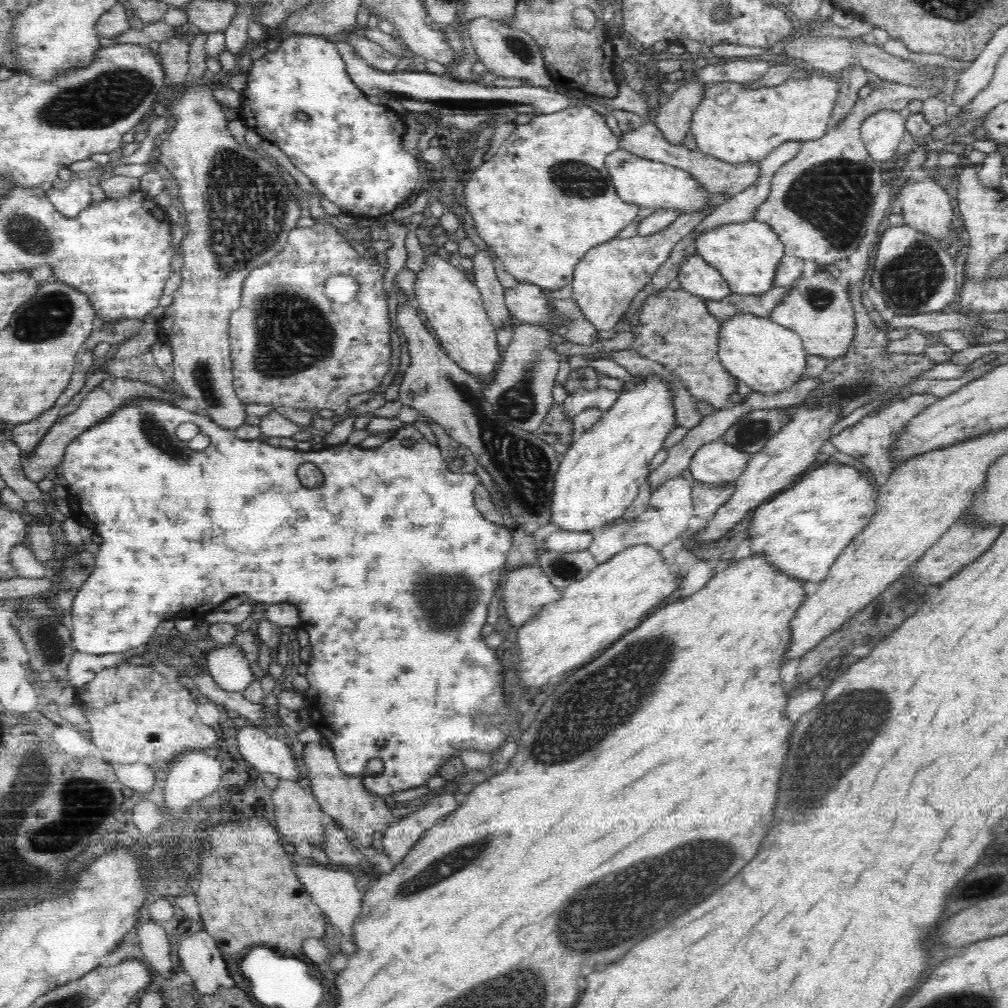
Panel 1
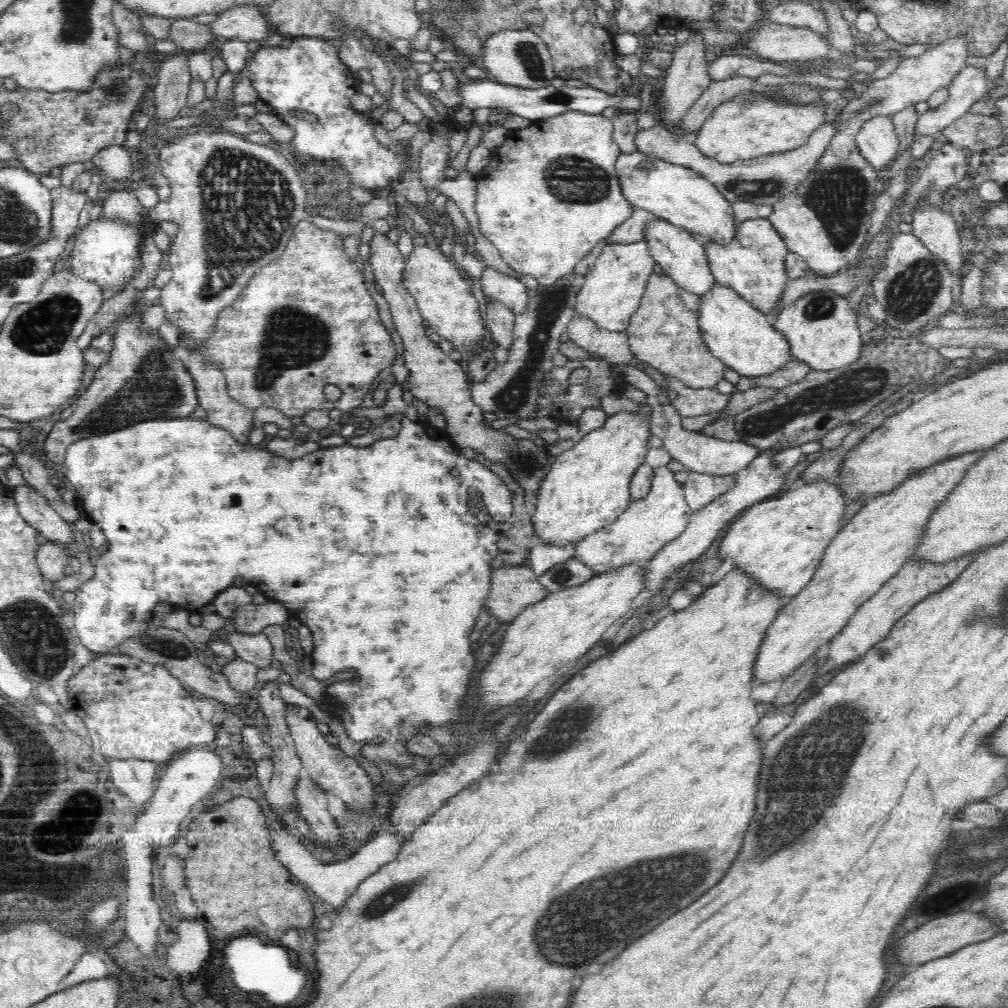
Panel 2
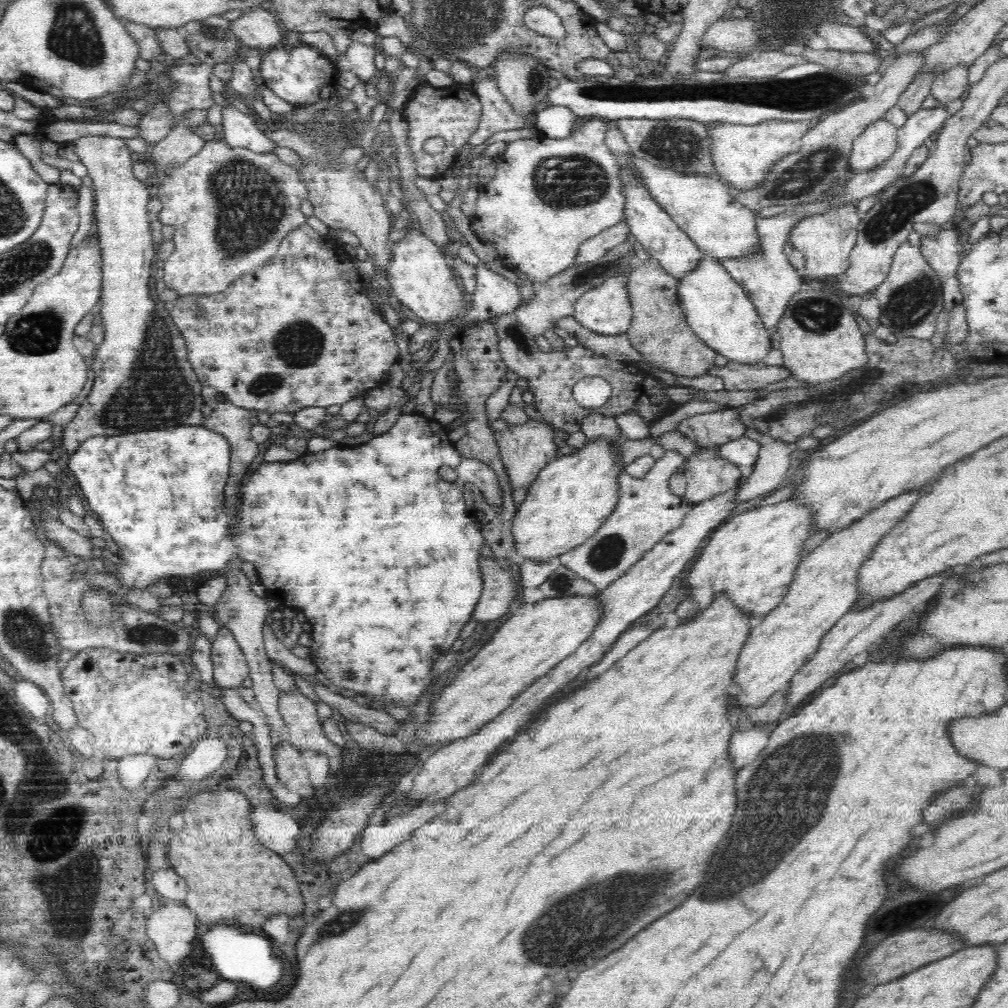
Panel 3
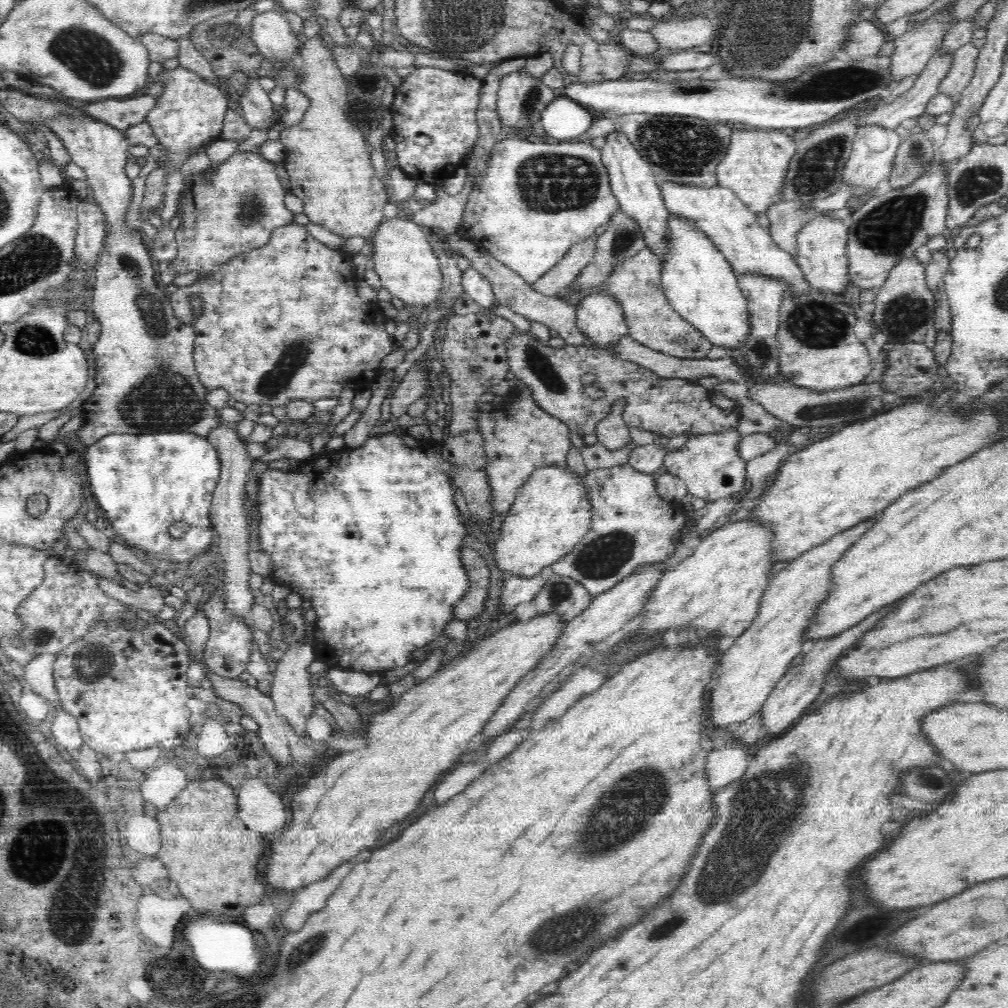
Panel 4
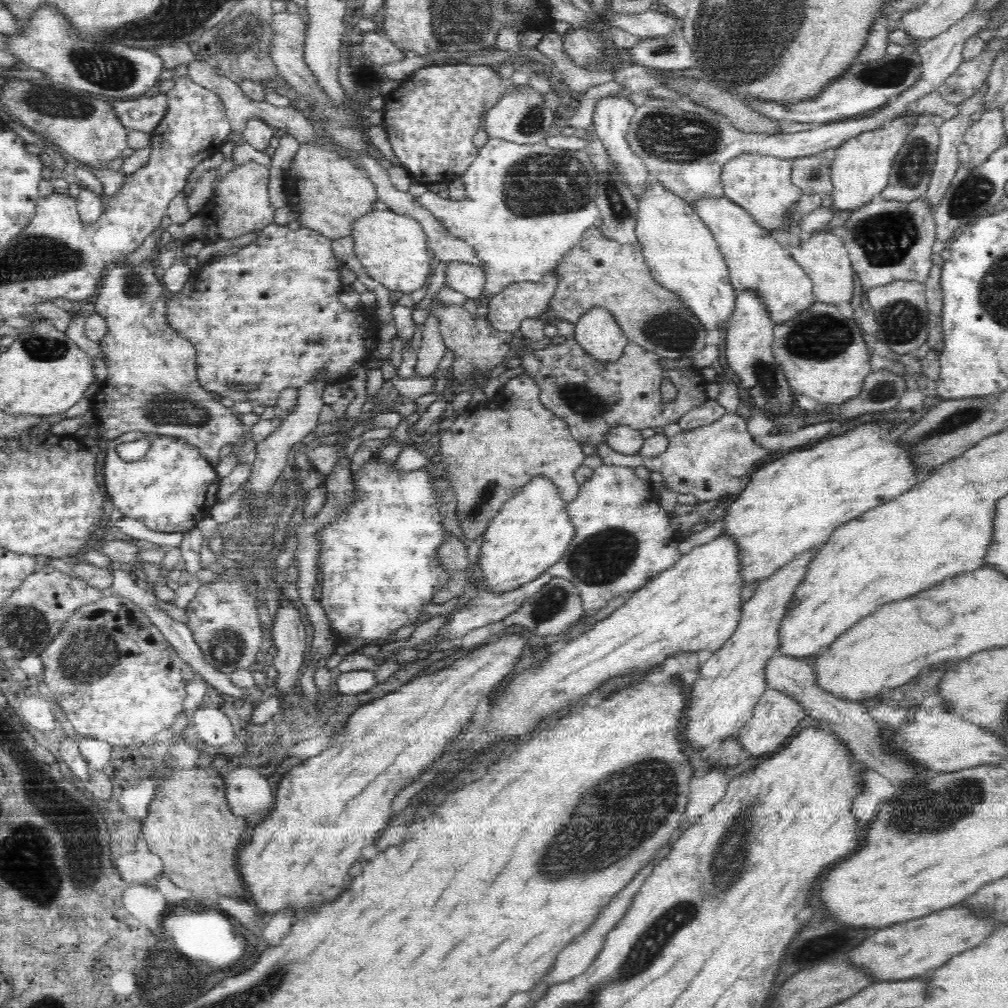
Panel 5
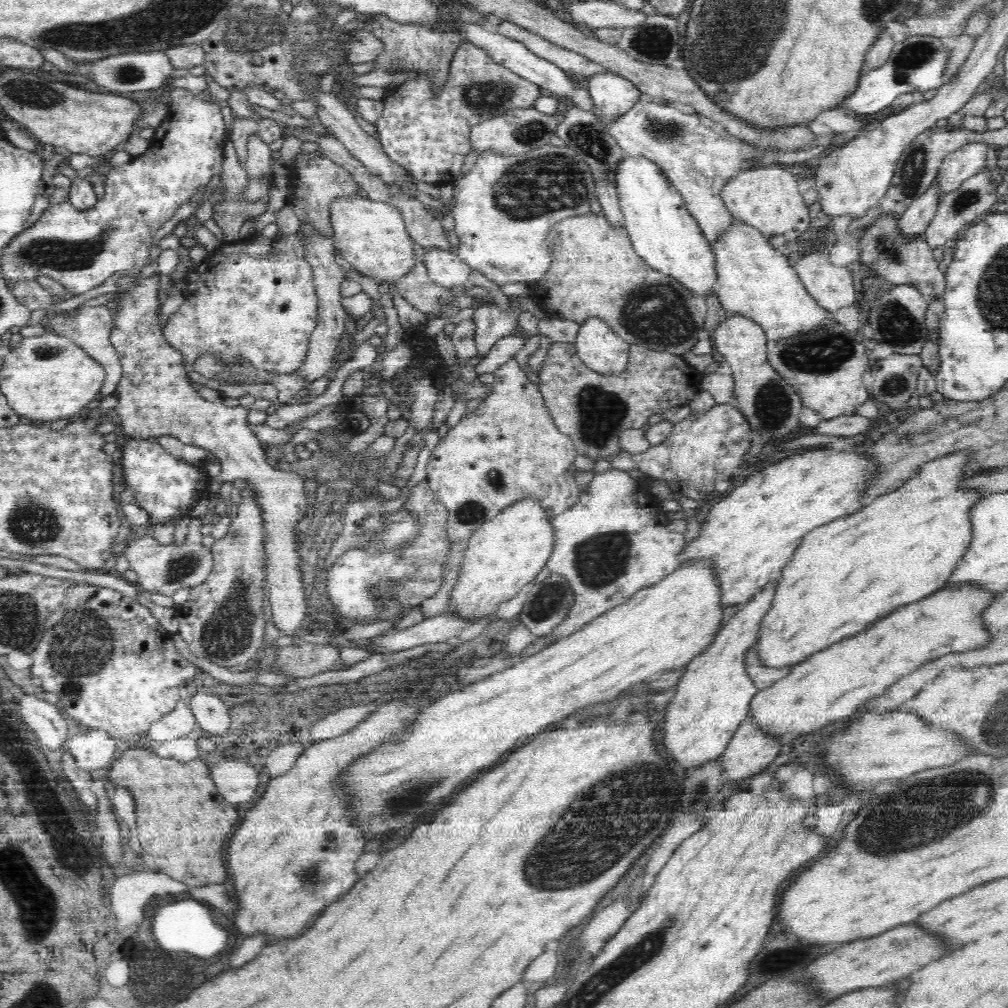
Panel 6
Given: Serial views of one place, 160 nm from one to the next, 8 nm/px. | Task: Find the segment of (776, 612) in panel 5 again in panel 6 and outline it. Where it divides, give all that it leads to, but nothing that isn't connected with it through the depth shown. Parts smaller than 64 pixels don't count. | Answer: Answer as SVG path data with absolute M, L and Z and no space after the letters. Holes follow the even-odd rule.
M775 576L764 589L748 600L748 603L744 604L744 608L721 627L718 634L709 643L710 646L684 666L684 674L677 682L678 692L674 692L676 696L674 696L674 700L670 700L670 706L666 712L666 722L664 722L664 748L672 756L672 760L682 764L684 768L688 768L688 766L695 768L696 765L704 765L718 759L726 750L736 729L748 717L748 706L759 689L754 686L754 682L746 671L746 653L750 648L757 646L757 631L760 630L764 616L772 607L774 590L778 586L777 581L779 579Z

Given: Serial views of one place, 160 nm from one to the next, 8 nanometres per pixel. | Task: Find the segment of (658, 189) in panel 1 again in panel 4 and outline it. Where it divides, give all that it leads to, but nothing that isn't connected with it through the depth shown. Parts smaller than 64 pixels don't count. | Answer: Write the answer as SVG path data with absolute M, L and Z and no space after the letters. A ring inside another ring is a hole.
M663 182L660 183L660 191L669 214L695 222L695 226L707 234L716 249L724 254L734 274L754 273L784 280L784 284L788 285L784 299L809 291L810 284L797 260L775 244L769 229L760 226L756 221L757 214L753 213L732 190L719 186L699 188L690 184Z

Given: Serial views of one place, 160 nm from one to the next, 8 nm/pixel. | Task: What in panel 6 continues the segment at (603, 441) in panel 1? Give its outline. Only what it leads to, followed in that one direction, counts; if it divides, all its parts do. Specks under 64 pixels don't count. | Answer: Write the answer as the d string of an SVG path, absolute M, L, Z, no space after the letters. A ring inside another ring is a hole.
M518 501L507 506L494 518L487 520L468 538L468 548L464 550L460 578L452 594L452 613L458 618L482 618L498 611L500 600L510 600L532 581L547 565L554 533L540 501Z

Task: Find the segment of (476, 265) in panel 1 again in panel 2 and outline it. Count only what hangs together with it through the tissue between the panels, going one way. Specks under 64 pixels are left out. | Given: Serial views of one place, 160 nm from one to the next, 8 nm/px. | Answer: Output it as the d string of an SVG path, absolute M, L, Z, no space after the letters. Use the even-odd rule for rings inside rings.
M486 300L486 319L485 324L492 334L494 342L504 346L507 350L511 349L514 340L513 328L515 325L516 315L498 301Z

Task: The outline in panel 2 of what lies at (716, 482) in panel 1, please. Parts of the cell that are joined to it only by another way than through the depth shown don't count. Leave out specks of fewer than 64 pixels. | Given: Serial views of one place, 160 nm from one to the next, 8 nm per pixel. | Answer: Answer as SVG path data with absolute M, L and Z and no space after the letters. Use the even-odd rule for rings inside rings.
M611 364L611 370L616 374L623 374L628 384L646 394L645 404L651 406L650 415L650 432L662 440L662 447L672 455L672 459L681 462L688 471L700 471L702 474L712 475L734 475L739 470L747 467L753 458L759 456L761 449L752 446L751 443L736 441L723 441L711 436L705 435L702 432L690 431L684 429L681 425L682 416L678 410L670 405L669 399L663 394L655 383L653 378L650 378L645 372L642 372L636 367L628 365Z

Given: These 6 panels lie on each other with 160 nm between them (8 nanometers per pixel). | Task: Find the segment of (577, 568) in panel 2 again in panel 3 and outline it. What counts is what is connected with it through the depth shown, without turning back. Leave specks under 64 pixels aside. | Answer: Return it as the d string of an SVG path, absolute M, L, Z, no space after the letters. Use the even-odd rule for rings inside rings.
M560 565L546 582L539 587L545 599L566 598L566 596L596 596L599 591L592 582L584 580L578 573Z

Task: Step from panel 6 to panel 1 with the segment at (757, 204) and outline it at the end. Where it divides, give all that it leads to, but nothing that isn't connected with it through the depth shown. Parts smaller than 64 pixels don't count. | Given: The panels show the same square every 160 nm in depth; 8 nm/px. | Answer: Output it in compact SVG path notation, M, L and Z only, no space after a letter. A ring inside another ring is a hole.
M810 71L807 77L788 79L778 86L746 87L737 82L707 82L700 105L694 110L691 132L697 149L704 155L724 162L758 161L768 157L778 146L786 142L810 142L825 136L840 92L838 77L820 71Z

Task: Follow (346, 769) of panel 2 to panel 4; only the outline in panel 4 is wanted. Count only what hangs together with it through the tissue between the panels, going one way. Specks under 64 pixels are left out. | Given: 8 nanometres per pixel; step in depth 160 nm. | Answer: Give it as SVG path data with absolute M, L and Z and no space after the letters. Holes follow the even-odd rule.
M295 642L289 646L289 649L284 654L278 655L280 660L278 660L274 668L274 678L269 696L273 700L276 712L288 720L298 737L306 740L305 725L309 720L308 716L314 712L314 704L316 702L313 698L311 676L308 673L308 666L316 659L315 651L312 646Z

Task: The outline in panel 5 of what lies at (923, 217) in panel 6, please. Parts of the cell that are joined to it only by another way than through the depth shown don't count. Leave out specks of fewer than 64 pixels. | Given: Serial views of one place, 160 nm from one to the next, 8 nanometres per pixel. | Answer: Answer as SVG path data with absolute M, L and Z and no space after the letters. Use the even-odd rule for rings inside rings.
M988 79L970 98L956 107L958 114L955 117L950 117L937 129L939 131L938 154L929 190L924 196L932 208L935 208L935 204L948 191L957 174L960 144L962 144L964 134L973 124L970 116L976 111L982 111L984 102L986 102L984 99L986 92L988 92Z

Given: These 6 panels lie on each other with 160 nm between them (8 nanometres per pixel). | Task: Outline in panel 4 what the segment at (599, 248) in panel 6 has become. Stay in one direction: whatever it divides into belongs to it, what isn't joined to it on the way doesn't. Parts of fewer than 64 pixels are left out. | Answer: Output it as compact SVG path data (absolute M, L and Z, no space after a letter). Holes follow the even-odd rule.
M644 248L633 258L616 264L612 268L612 274L600 286L594 286L592 290L575 290L573 287L566 295L566 302L578 306L579 302L590 293L610 293L624 311L628 336L636 342L676 358L705 359L713 344L673 309L664 294L664 287L660 282L660 270L661 258L648 248Z

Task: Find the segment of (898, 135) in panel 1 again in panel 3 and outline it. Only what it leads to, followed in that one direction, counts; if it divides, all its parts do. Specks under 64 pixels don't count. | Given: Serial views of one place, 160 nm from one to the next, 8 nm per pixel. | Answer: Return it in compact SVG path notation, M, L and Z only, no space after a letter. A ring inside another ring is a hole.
M885 119L872 122L853 142L849 168L864 174L882 165L896 151L899 129Z

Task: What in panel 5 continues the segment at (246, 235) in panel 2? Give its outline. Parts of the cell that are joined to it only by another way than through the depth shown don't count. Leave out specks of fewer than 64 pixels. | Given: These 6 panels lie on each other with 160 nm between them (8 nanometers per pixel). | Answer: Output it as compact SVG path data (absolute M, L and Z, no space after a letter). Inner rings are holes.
M244 163L225 175L214 192L214 211L210 219L216 220L198 239L205 243L218 240L232 240L242 234L262 231L265 226L274 224L277 208L270 202L269 184L272 182L272 167L258 163Z

